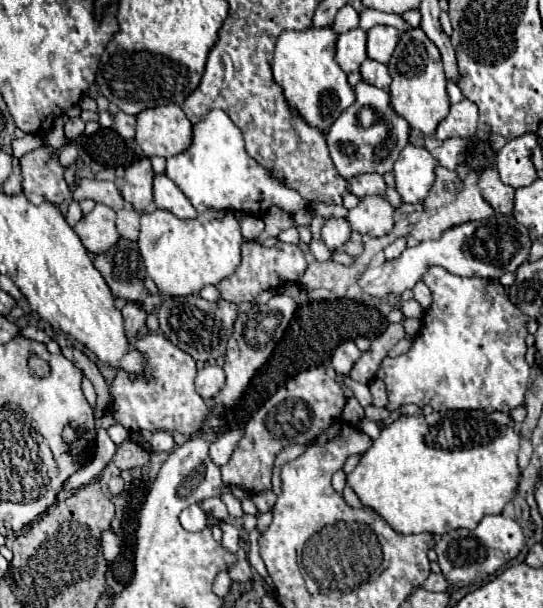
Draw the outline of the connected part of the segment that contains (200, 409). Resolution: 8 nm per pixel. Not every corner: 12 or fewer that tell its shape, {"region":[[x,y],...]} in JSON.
{"region":[[163,334],[135,340],[155,382],[117,372],[111,424],[195,434],[195,360]]}

